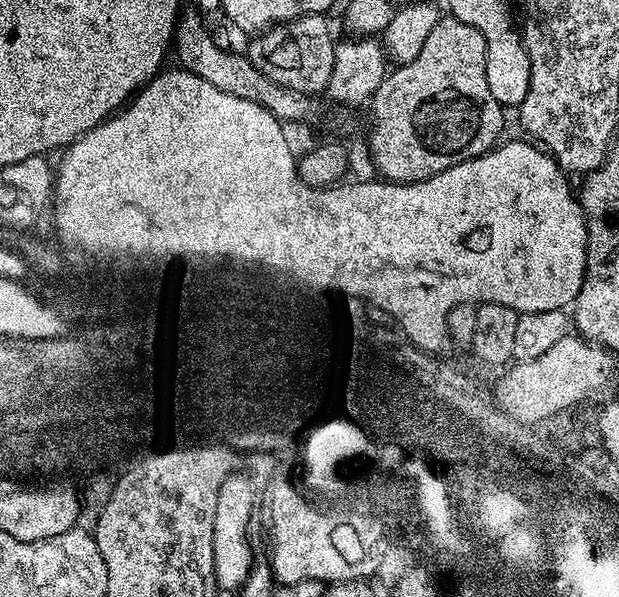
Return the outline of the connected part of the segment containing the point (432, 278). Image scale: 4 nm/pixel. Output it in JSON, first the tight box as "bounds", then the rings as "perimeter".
{"bounds":[54,66,588,353],"perimeter":[[[179,66],[173,68],[173,72],[164,70],[153,76],[151,80],[147,81],[147,83],[131,97],[130,103],[127,106],[121,107],[119,111],[109,116],[108,119],[104,120],[98,126],[94,126],[94,130],[90,130],[85,136],[79,136],[74,143],[67,145],[64,157],[62,158],[62,164],[60,168],[55,169],[54,172],[54,190],[60,194],[60,232],[64,232],[64,240],[72,240],[72,244],[80,244],[80,248],[88,248],[90,254],[110,254],[111,256],[126,254],[127,252],[133,252],[134,254],[167,254],[167,252],[184,252],[186,254],[230,254],[233,257],[251,257],[252,260],[262,260],[268,264],[276,264],[276,268],[287,270],[287,272],[296,272],[297,278],[302,278],[305,281],[312,280],[312,289],[314,289],[316,285],[323,286],[324,288],[345,288],[345,290],[359,290],[360,295],[362,296],[369,295],[376,298],[378,304],[390,306],[390,310],[400,316],[400,321],[405,322],[409,334],[413,335],[416,341],[423,344],[425,347],[435,348],[438,353],[441,351],[442,345],[444,344],[443,340],[447,341],[449,339],[448,315],[450,314],[450,310],[454,310],[459,304],[469,303],[470,298],[476,298],[472,296],[484,296],[480,298],[540,296],[540,302],[538,302],[539,310],[567,309],[569,306],[576,303],[578,290],[582,290],[584,267],[586,266],[586,250],[588,249],[588,235],[586,234],[584,212],[580,209],[577,193],[574,191],[574,188],[571,188],[571,186],[568,185],[569,177],[566,175],[564,169],[561,168],[547,152],[537,147],[535,143],[529,142],[527,139],[524,139],[525,141],[512,140],[509,144],[501,143],[499,146],[493,147],[491,150],[485,152],[483,156],[474,156],[471,160],[463,160],[458,166],[450,166],[446,170],[442,170],[430,178],[419,180],[417,184],[394,184],[385,182],[380,178],[375,178],[376,180],[364,180],[361,184],[341,182],[331,188],[311,188],[310,186],[306,186],[306,182],[302,182],[302,178],[296,173],[297,153],[292,153],[292,148],[288,145],[288,136],[284,133],[285,125],[277,120],[274,114],[270,114],[270,110],[258,106],[258,102],[246,102],[246,98],[234,98],[234,94],[226,94],[226,90],[218,90],[218,86],[210,86],[210,82],[198,78],[198,74],[190,74]]]}

